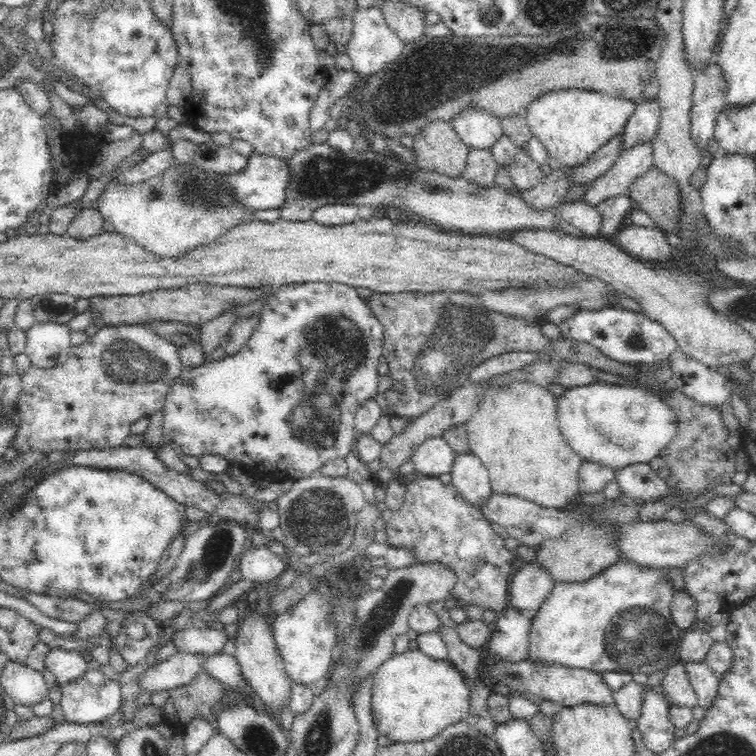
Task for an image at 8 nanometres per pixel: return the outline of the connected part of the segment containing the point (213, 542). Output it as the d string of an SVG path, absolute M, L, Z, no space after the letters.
M224 518L208 519L192 535L187 536L182 552L176 559L174 568L162 578L156 579L155 583L139 597L128 597L118 601L114 606L118 610L137 611L146 610L156 602L164 600L180 600L185 605L190 602L212 599L216 592L224 586L226 578L230 576L234 562L244 552L246 540L250 530L240 523L234 524Z

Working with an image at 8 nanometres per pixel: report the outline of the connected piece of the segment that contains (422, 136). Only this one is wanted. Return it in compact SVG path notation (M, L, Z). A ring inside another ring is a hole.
M434 120L414 136L411 150L415 166L456 178L466 166L469 147L450 123Z

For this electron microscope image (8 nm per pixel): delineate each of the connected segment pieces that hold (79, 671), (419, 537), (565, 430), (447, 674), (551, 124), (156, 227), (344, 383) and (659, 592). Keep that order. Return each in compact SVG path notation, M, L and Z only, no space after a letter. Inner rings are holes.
M50 648L44 661L45 668L54 674L60 686L83 678L84 672L89 669L86 659L79 652L63 648Z
M417 474L412 482L404 486L406 492L402 506L396 510L384 509L381 512L379 525L385 531L386 544L409 550L414 555L415 562L422 564L441 562L442 566L449 566L456 575L450 597L455 600L457 608L465 609L468 604L473 604L483 611L494 610L498 614L502 612L508 606L508 576L512 574L512 560L516 557L512 544L502 539L492 529L491 522L485 518L484 514L467 504L454 486L451 484L445 486L438 477Z
M594 382L566 389L557 398L561 433L584 461L595 462L616 471L656 458L677 431L674 411L660 396L635 386Z
M419 648L394 654L372 677L372 713L378 735L384 735L390 743L406 743L430 740L448 726L461 722L470 708L470 688L464 683L462 673L448 660L436 660L426 656Z
M552 90L530 102L525 119L550 157L556 158L561 166L577 167L623 131L636 106L635 101L617 99L598 91Z
M176 160L166 170L138 184L120 184L116 177L113 178L100 195L97 206L104 221L114 226L114 232L132 239L142 249L162 258L184 257L200 246L215 242L241 222L255 220L250 208L236 202L234 196L224 190L216 172L197 170L192 163Z
M308 282L303 284L290 284L277 288L274 294L268 298L260 310L260 322L253 330L249 344L234 356L226 356L221 360L206 360L201 365L183 367L174 384L170 386L169 393L165 398L162 408L163 424L162 432L164 440L176 452L199 457L201 454L215 454L224 457L230 464L241 467L241 470L254 480L268 478L301 480L311 478L322 464L336 457L345 458L348 452L354 450L355 440L355 417L358 405L366 402L368 398L374 398L378 388L378 363L383 357L384 327L379 318L370 310L366 298L360 297L358 292L346 284L338 282ZM314 398L318 398L318 406L313 404ZM327 414L340 414L335 422Z
M618 559L616 564L612 564L610 568L606 568L604 572L592 576L590 580L584 582L556 582L551 588L548 598L541 604L538 612L532 617L529 628L529 645L527 659L534 664L561 664L562 666L569 666L570 668L582 668L596 673L602 672L621 672L636 674L637 672L644 672L647 675L657 670L662 670L673 664L678 660L679 644L684 634L675 624L670 610L670 603L674 596L672 583L666 574L662 574L657 570L652 570L647 566L636 566L629 560Z

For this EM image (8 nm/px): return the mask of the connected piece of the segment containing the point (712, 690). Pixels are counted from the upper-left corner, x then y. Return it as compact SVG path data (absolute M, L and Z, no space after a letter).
M684 662L686 674L697 695L697 704L710 709L718 695L721 678L704 662Z

